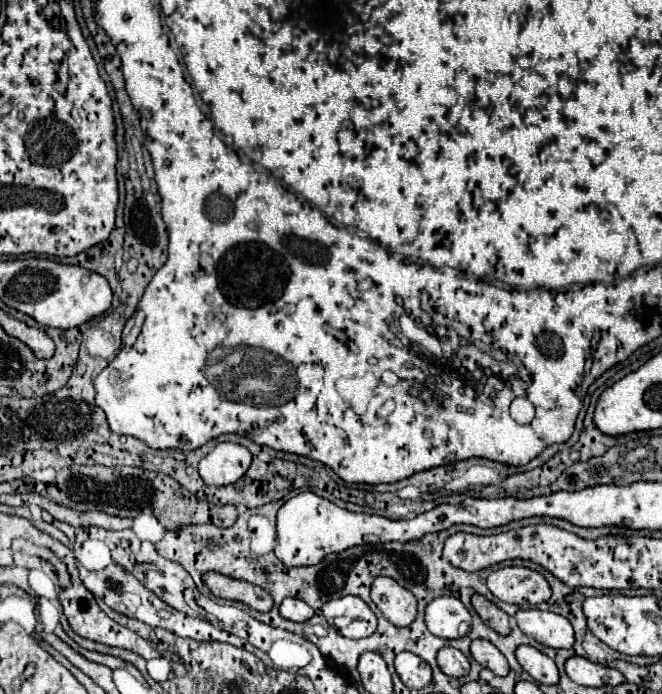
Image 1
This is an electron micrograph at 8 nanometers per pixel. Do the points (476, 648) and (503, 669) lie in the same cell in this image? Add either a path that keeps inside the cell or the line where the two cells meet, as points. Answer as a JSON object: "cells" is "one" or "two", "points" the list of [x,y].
{"cells":"one","points":[[498,665]]}

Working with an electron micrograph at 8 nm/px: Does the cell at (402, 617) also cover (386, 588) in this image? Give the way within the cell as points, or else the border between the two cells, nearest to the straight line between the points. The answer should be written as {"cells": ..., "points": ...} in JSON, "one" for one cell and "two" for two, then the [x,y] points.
{"cells":"one","points":[[393,602]]}

